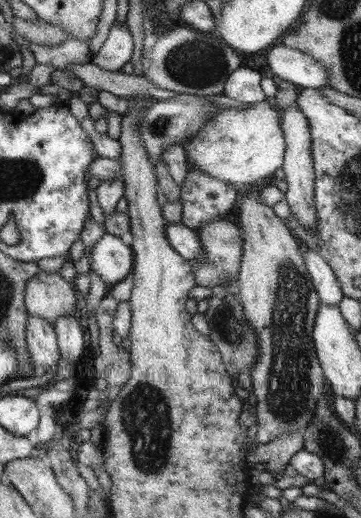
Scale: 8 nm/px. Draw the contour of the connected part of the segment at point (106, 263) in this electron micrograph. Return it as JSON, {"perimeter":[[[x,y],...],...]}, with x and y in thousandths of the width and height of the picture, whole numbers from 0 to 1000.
{"perimeter":[[[291,448],[244,483],[247,525],[266,523],[299,552],[343,542],[360,533],[355,525],[368,519],[366,481],[349,475],[343,463],[327,459],[327,454]]]}

